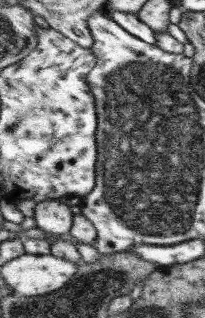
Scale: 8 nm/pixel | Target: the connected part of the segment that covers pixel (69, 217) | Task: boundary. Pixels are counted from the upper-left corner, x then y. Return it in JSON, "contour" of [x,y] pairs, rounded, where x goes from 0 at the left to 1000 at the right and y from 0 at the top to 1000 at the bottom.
{"contour":[[[283,629],[190,635],[171,657],[166,704],[263,745],[337,742],[366,692],[351,648]]]}

